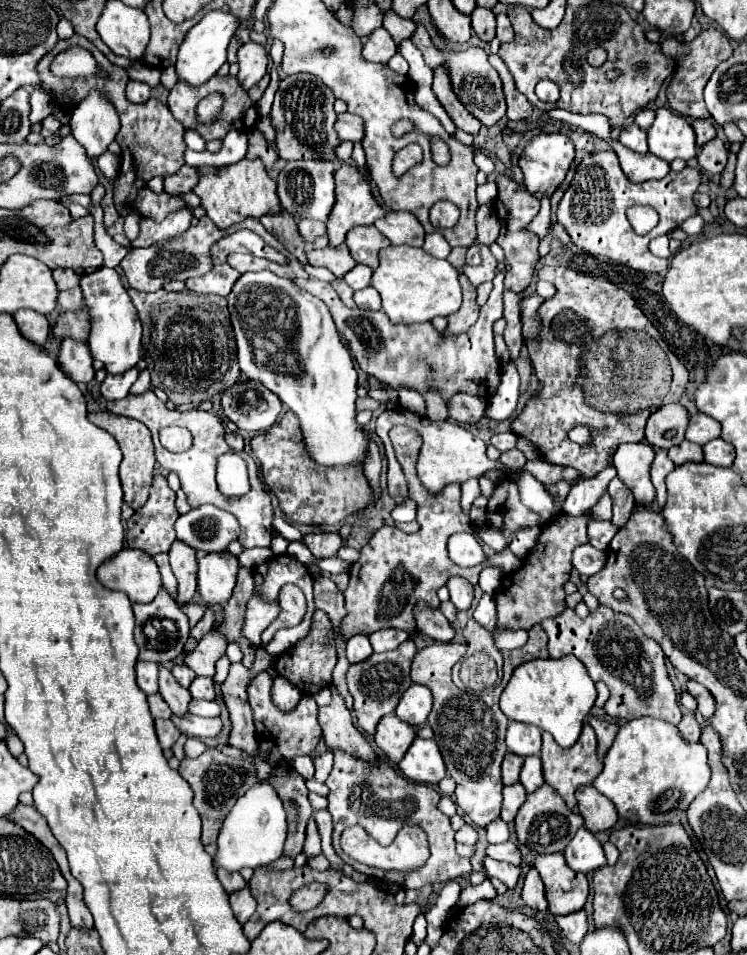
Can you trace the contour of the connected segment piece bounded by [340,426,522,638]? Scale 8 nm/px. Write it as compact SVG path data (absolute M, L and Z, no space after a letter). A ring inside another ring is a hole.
M396 426L390 430L390 440L396 452L396 458L404 470L404 476L408 480L408 498L416 502L418 512L416 512L416 522L420 524L420 530L413 534L407 534L395 526L386 525L374 532L374 536L368 540L368 544L360 550L362 556L358 562L350 566L350 581L346 592L344 592L345 608L348 614L342 620L342 636L350 638L352 634L366 634L370 636L372 632L380 628L400 628L400 630L414 630L416 622L412 616L414 602L424 598L432 608L438 608L438 598L436 592L442 588L448 578L454 575L465 577L471 584L478 584L478 574L484 566L500 566L504 574L516 572L522 562L508 550L504 548L502 552L492 550L490 546L482 548L486 554L486 560L478 566L472 568L460 568L456 566L446 552L446 542L452 534L456 532L474 532L474 526L468 516L462 514L460 510L460 484L450 484L444 488L440 494L432 496L424 490L420 480L416 478L416 458L418 450L422 446L420 434L416 430L406 428L406 426ZM388 582L388 598L384 594L384 586Z

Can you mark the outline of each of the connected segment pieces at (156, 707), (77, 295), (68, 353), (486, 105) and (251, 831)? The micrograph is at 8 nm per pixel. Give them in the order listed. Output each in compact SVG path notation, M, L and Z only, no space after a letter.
M150 694L148 704L150 704L150 712L154 718L170 718L172 712L170 712L168 704L160 698L160 694Z
M72 288L66 292L58 294L58 306L62 312L78 312L84 302L82 302L82 290L80 288Z
M64 338L58 352L58 364L74 382L90 382L94 378L92 356L84 342L74 338Z
M416 24L416 32L412 36L414 46L422 52L424 62L436 70L440 66L446 68L448 76L450 76L450 86L454 90L454 94L458 96L458 100L466 106L466 110L478 118L484 126L494 126L498 124L498 120L506 114L506 102L504 102L504 94L502 94L502 82L498 78L498 72L490 66L488 62L488 54L482 48L468 48L462 52L454 52L454 50L438 50L426 28L422 24Z
M260 782L240 796L226 816L220 836L218 850L214 856L214 866L228 872L240 872L242 866L264 866L282 856L282 846L286 840L286 812L268 782Z

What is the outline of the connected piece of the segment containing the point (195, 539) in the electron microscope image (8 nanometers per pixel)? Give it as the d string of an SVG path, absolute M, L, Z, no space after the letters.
M212 504L192 508L176 520L176 538L196 552L226 552L228 544L238 536L238 520Z

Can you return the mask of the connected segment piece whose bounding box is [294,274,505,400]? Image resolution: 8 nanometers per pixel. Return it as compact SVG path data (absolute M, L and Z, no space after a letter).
M496 274L492 284L492 292L488 302L480 308L478 322L460 336L448 336L442 340L442 334L432 328L430 322L424 324L392 324L388 316L378 310L360 310L360 308L346 308L342 300L338 298L336 290L320 280L300 280L294 278L294 284L298 284L302 290L312 292L316 298L320 298L340 332L340 336L348 342L348 348L352 356L358 360L360 368L366 374L376 376L380 382L398 388L400 384L406 384L414 388L416 392L424 394L428 388L438 388L442 398L450 398L456 392L468 392L468 394L480 394L490 398L500 382L500 364L494 352L494 334L492 324L502 318L502 294L504 294L505 274Z

